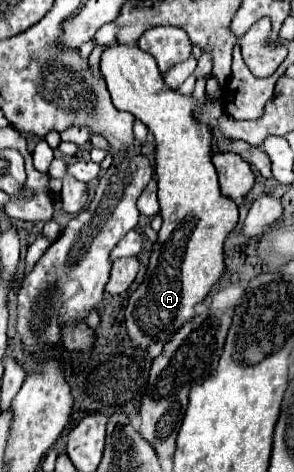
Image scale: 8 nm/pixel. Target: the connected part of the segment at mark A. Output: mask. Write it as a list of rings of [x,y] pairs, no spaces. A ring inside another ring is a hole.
[[[109,44],[107,50],[101,54],[101,74],[105,78],[107,90],[117,110],[131,112],[139,118],[155,136],[157,144],[157,164],[155,176],[159,182],[159,214],[163,216],[163,226],[159,230],[157,242],[153,244],[145,280],[137,286],[137,290],[129,296],[125,308],[125,326],[129,340],[135,348],[147,350],[155,340],[169,342],[175,330],[179,330],[185,322],[195,318],[195,306],[201,304],[209,290],[223,278],[225,272],[225,258],[223,258],[223,244],[225,238],[237,226],[237,204],[229,198],[221,198],[217,172],[211,164],[211,130],[205,124],[195,122],[193,112],[197,108],[197,100],[193,96],[181,96],[177,90],[165,86],[163,76],[157,68],[157,62],[151,54],[143,52],[139,46],[123,46],[123,44]]]

